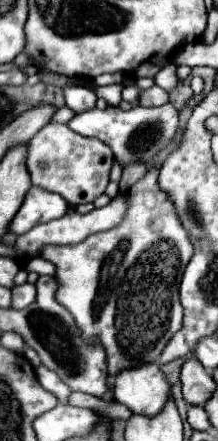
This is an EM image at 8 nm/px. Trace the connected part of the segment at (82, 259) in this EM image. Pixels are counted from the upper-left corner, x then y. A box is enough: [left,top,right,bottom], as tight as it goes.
[38,170,192,378]

